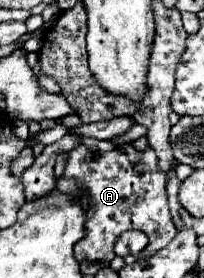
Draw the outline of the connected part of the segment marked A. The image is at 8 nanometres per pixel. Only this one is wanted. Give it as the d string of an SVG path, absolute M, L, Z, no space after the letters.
M148 146L142 152L140 162L130 162L128 154L120 148L104 154L92 154L90 150L74 148L66 160L66 172L56 180L56 190L78 198L86 206L84 238L74 248L78 262L110 262L114 258L114 240L126 230L142 230L148 236L148 246L140 253L140 259L150 258L164 248L174 236L176 228L168 212L166 202L166 174L158 166L154 150Z

